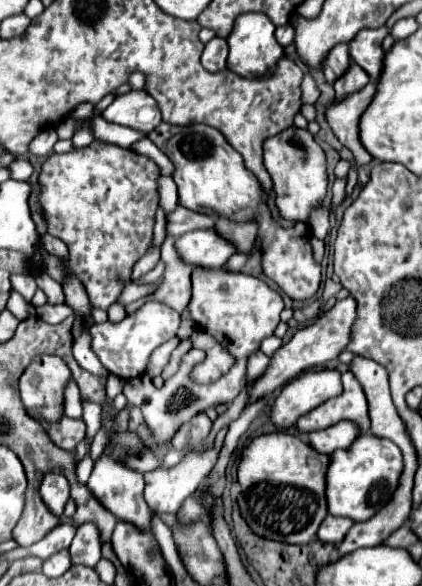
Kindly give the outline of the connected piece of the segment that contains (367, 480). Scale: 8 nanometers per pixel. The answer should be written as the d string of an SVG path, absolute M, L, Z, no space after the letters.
M358 435L346 449L336 449L330 455L326 471L326 501L328 513L334 517L350 517L352 521L366 521L390 501L402 473L402 453L388 441L374 435Z

